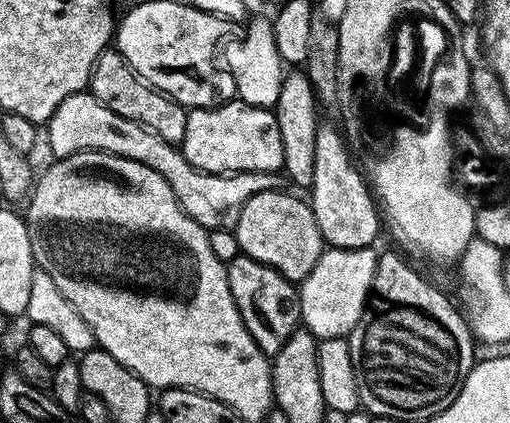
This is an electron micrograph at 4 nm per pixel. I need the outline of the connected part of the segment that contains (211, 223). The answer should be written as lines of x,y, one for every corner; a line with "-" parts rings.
79,97
63,104
54,114
53,123
49,124
50,143
60,155
74,155
78,151
98,151
102,155
111,155
132,161
148,173
152,173
172,193
172,197
180,205
180,209
204,233
207,231
238,230
240,213
252,201
261,195
290,195
296,180
281,169
264,169
263,171
240,171
229,177
197,175
182,163
181,158
171,148
162,147
148,133
128,125
128,121
120,121
116,113
108,113
104,105
100,105
92,97

